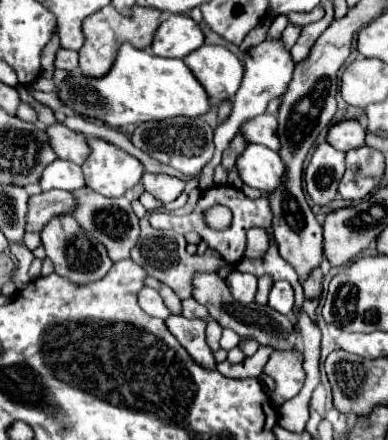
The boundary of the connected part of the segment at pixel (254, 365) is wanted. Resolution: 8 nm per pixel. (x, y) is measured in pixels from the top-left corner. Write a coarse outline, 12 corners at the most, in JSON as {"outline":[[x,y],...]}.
{"outline":[[260,346],[240,364],[220,362],[216,368],[230,378],[258,378],[272,354]]}

